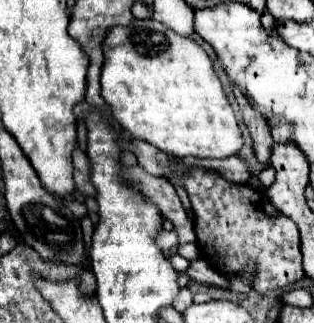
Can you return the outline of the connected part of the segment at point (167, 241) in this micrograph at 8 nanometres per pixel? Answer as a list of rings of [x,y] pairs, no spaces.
[[[162,229],[162,233],[158,233],[158,237],[156,237],[156,245],[162,249],[162,251],[170,251],[170,247],[172,245],[176,245],[178,243],[178,237],[176,237],[176,233],[174,231],[164,231]]]

